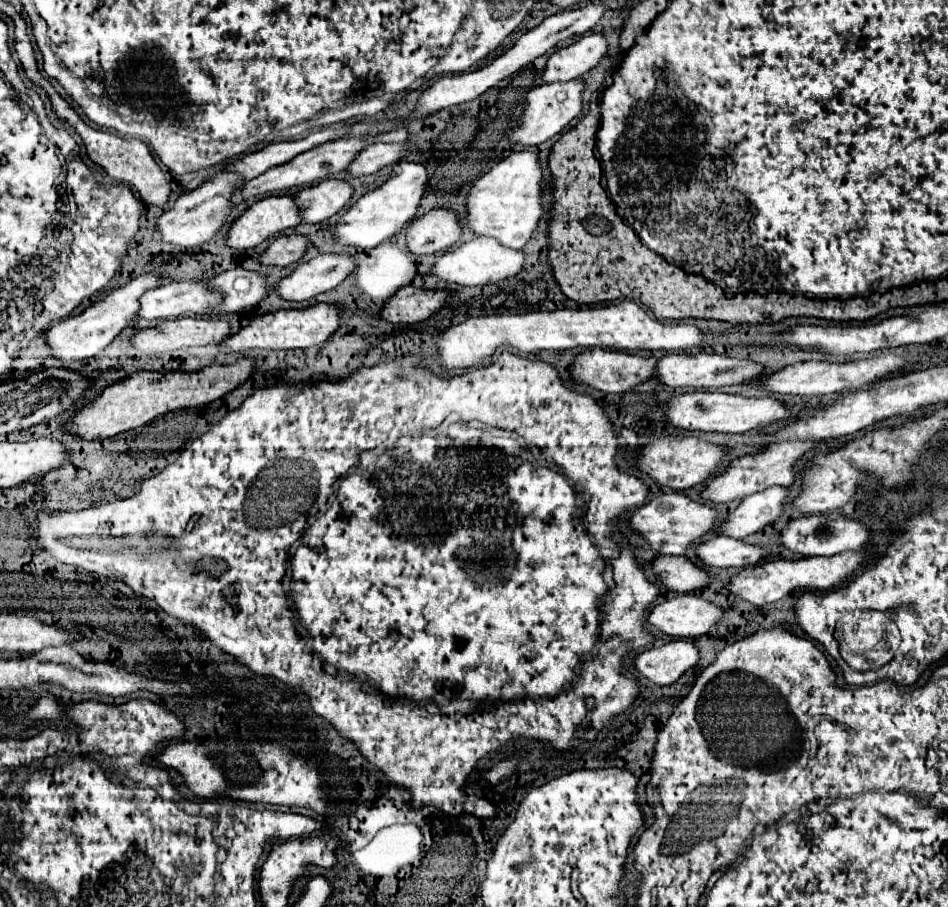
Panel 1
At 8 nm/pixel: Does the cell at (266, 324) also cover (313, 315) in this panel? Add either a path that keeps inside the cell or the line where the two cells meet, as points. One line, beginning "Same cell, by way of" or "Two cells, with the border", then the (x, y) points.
Same cell, by way of (275, 327)

